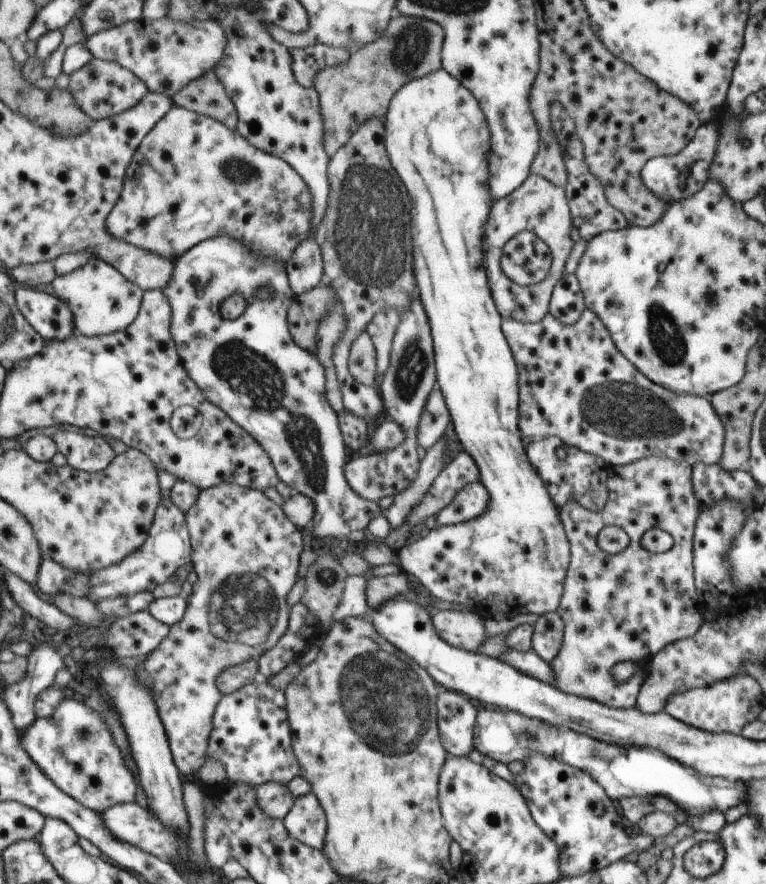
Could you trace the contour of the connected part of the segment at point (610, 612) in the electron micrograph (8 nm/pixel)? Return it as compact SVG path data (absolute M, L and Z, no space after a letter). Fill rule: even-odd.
M660 456L642 458L640 462L632 462L628 466L614 466L608 477L608 490L611 490L611 497L600 512L592 512L574 500L559 509L560 520L570 540L571 555L562 602L556 610L565 623L563 644L558 656L550 662L550 668L556 676L552 686L558 690L602 703L612 709L630 709L638 702L646 670L640 668L640 673L619 681L614 676L614 667L621 661L638 661L646 669L648 662L657 653L673 642L694 636L706 620L694 578L695 526L703 503L695 494L692 464ZM608 526L624 528L624 532L630 536L630 546L615 556L598 548L598 536ZM652 528L662 528L674 539L672 548L662 556L654 556L654 553L640 545L642 534Z

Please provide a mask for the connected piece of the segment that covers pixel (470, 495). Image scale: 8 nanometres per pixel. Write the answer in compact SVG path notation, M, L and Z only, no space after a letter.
M472 482L456 493L454 500L437 514L437 526L468 522L487 512L491 495L482 482Z

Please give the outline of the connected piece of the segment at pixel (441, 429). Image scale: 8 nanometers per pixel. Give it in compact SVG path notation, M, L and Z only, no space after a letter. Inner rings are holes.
M436 387L427 408L424 409L422 420L419 424L418 443L424 450L434 448L435 444L442 439L445 433L449 433L448 424L451 416L448 412L443 393Z

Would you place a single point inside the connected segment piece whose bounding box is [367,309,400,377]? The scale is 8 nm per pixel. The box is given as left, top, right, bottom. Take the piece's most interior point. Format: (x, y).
(382, 329)

